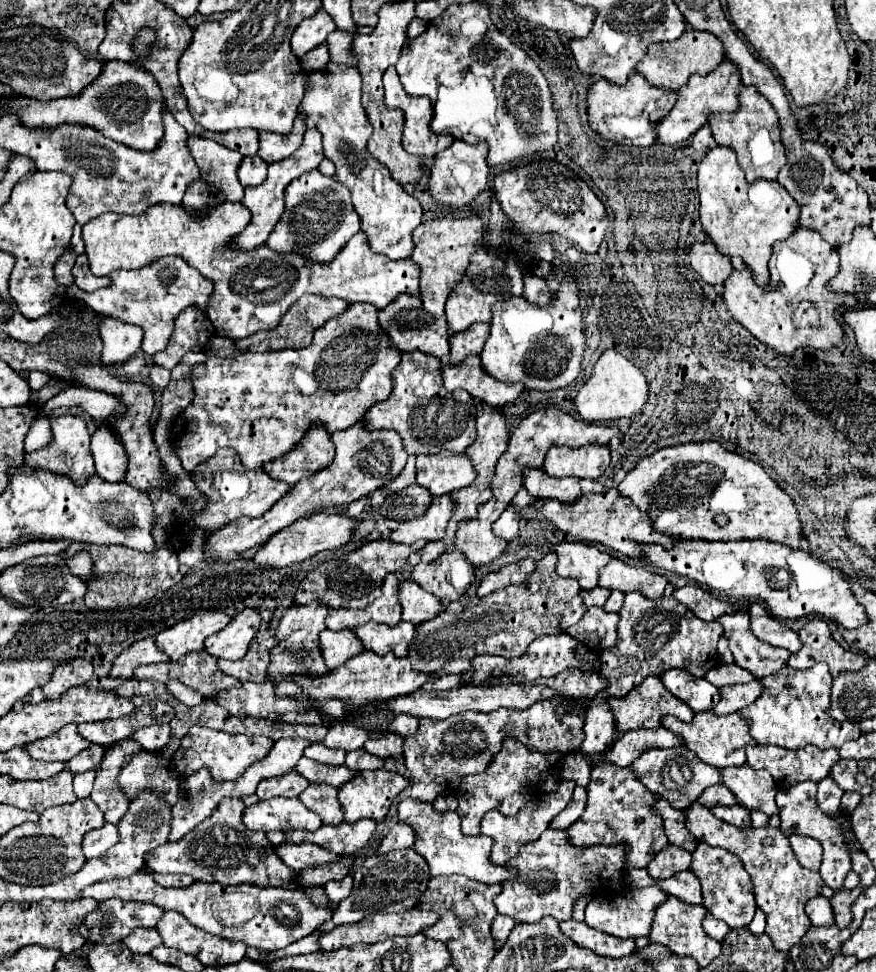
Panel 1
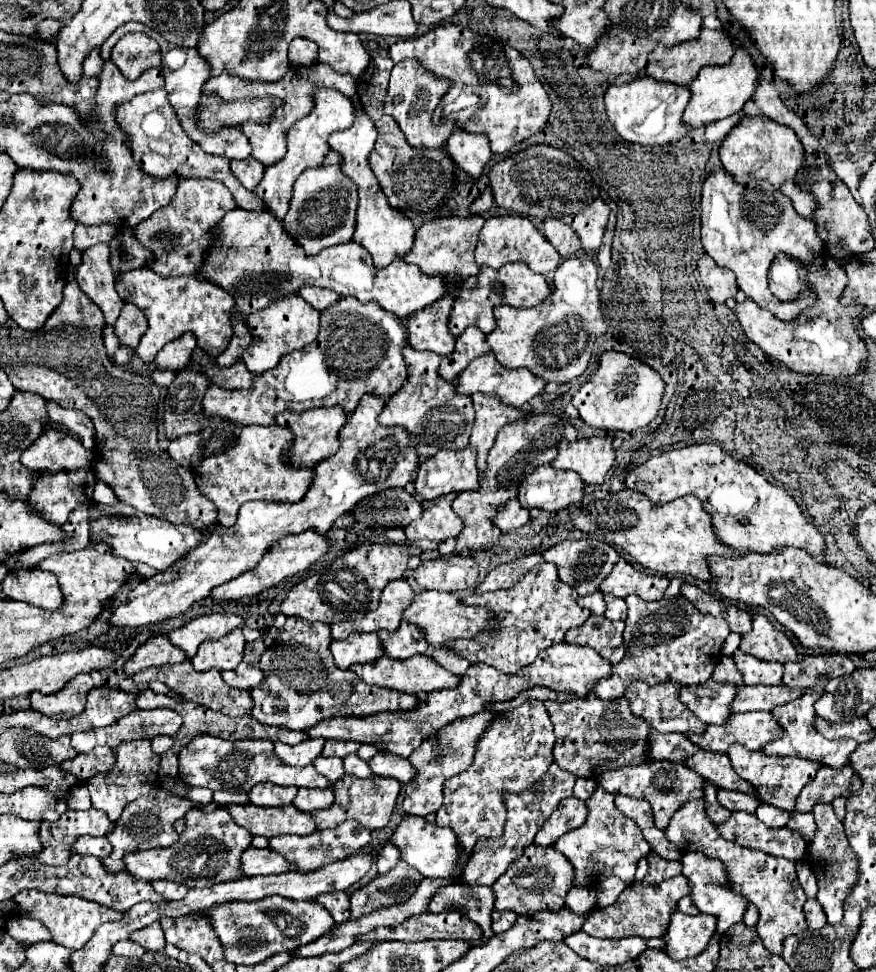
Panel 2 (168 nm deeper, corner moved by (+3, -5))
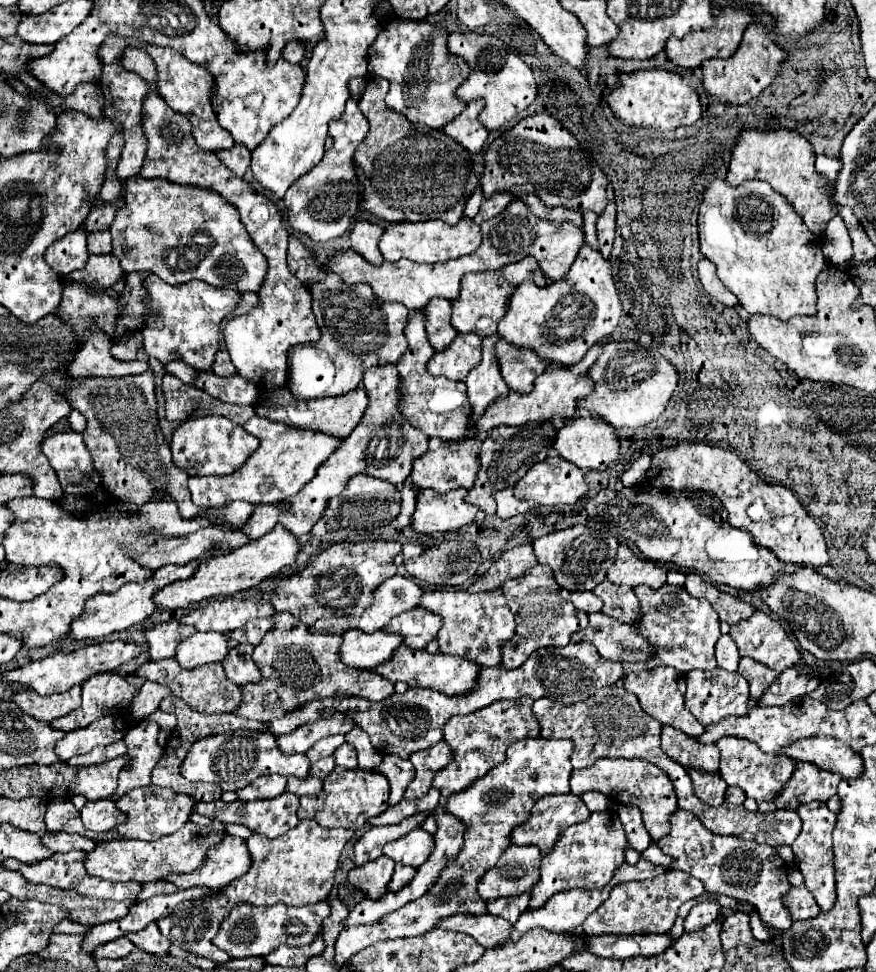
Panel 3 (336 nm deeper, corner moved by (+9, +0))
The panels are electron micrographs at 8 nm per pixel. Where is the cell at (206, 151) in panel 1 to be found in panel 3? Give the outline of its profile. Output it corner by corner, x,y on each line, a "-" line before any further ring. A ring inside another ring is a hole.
148,55
148,71
140,69
140,75
150,87
150,93
144,97
144,105
142,105
142,127
144,127
144,137
148,141
148,151
140,177
146,179
162,177
174,183
210,187
216,189
226,201
238,207
246,231
250,233
256,247
268,259
268,273
258,291
258,305
250,313
232,317
228,321
228,325
224,327
224,341
230,359
242,377
254,381
262,389
282,387
286,383
286,373
288,373
288,351
294,345
314,343
320,337
312,313
310,291
288,271
286,265
288,233
282,225
282,215
278,213
278,207
268,197
254,191
252,185
246,183
244,179
234,177
234,173
230,173
230,169
226,169
226,165
218,161
216,153
198,149
194,145
190,125
186,125
186,117
174,113
174,109
170,109
162,99
162,95
158,93
156,63
150,59
150,55

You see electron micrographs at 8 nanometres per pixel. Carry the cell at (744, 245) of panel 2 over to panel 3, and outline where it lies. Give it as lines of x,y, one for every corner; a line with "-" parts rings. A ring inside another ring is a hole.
714,179
708,187
708,201
702,201
698,213
700,251
706,259
716,263
718,277
738,297
740,305
750,313
762,313
788,321
794,315
816,313
816,287
814,281
824,269
826,259
822,255
822,239
814,235
792,205
776,193
768,183
760,179
744,181
738,187
728,185
724,179

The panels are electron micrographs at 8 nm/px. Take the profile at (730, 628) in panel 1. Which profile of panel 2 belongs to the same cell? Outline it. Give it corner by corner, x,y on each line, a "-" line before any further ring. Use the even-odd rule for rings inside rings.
742,650
734,652
736,666
744,678
746,686
756,686
756,684
782,684
782,674
784,666
780,662
760,662

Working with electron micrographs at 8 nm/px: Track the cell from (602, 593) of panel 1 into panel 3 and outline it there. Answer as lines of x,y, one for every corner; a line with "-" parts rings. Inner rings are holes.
572,591
570,595
572,595
572,603
584,613
602,611
602,601
592,591

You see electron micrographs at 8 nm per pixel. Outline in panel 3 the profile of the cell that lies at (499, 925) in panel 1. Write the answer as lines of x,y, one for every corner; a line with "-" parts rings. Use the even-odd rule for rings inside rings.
526,893
522,897
500,897
498,901
488,901
488,913
514,923
518,921
520,913
526,911
528,901
530,897
526,897

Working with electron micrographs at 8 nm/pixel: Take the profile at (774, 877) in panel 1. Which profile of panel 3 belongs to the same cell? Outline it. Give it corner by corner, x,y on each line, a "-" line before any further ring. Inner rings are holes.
676,809
670,817
670,833
664,835
656,845
666,853
672,855
678,865
674,869
682,869
692,877
704,883
708,893
722,893
734,899
744,899
756,907
762,923
774,931
786,931
792,927
792,917
788,907
784,905
784,897
792,889
786,877
786,865
778,857
776,849
770,845
760,845
754,841
744,841
738,837
720,837
710,833
700,819
686,811

